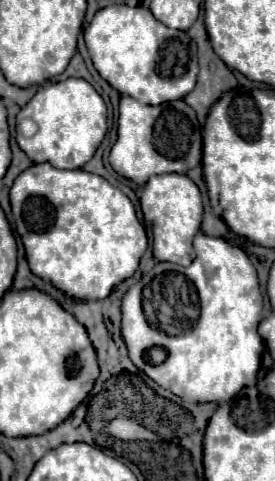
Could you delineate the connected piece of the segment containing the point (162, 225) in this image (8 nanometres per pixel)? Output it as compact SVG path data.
M154 175L142 187L140 209L144 223L150 227L154 237L154 257L158 261L170 261L178 265L190 265L194 257L192 239L202 223L202 197L200 189L188 175Z

